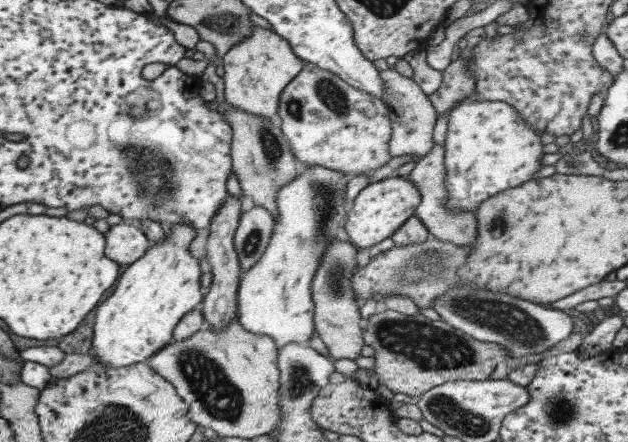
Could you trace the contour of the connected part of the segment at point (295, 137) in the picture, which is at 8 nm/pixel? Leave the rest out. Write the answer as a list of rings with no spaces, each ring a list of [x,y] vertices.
[[[310,62],[304,63],[297,75],[284,86],[278,100],[277,121],[298,163],[340,170],[350,179],[358,174],[372,172],[390,160],[387,145],[391,133],[390,119],[383,100],[370,97],[370,94],[349,86],[331,74],[330,70],[320,69]]]

